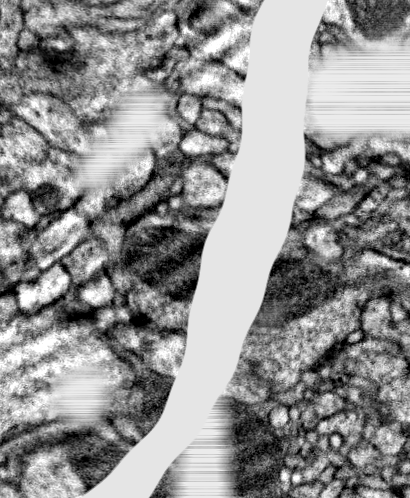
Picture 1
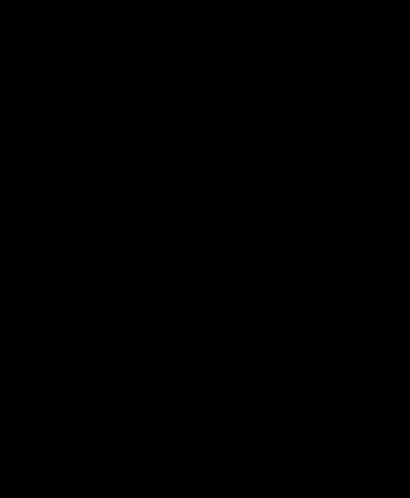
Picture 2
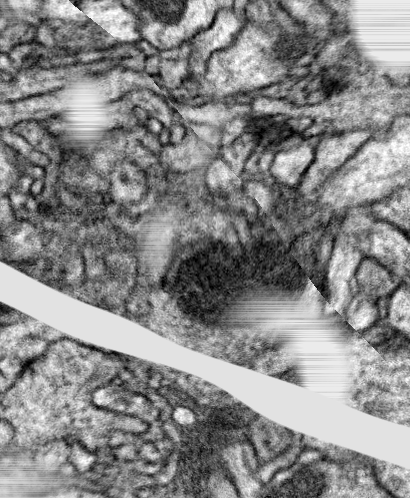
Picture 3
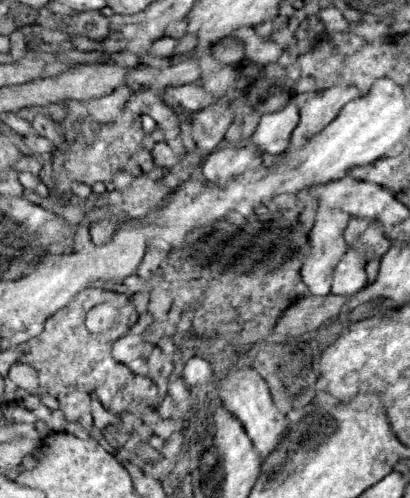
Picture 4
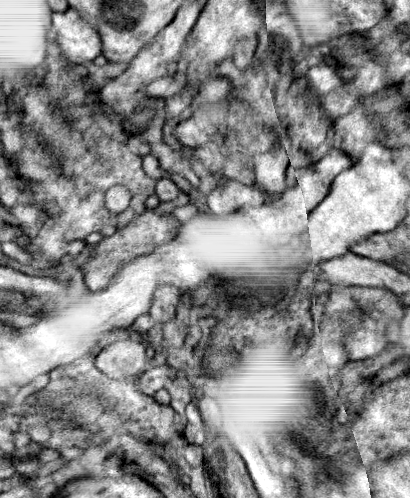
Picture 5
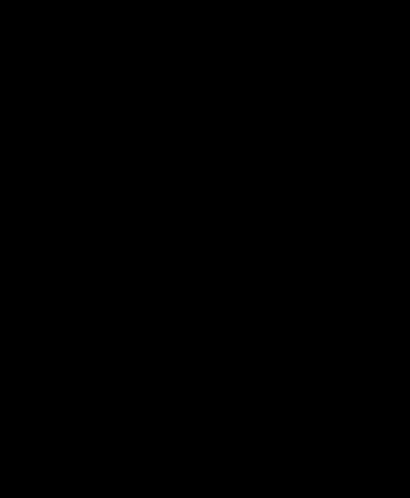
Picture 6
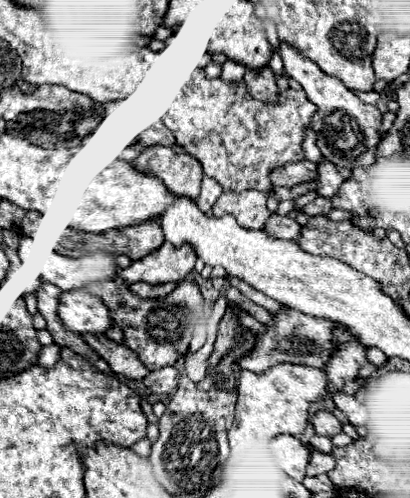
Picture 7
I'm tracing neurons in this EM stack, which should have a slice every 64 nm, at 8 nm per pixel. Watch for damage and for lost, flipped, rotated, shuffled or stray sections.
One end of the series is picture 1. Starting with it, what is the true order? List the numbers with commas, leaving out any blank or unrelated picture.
1, 3, 4, 5, 7

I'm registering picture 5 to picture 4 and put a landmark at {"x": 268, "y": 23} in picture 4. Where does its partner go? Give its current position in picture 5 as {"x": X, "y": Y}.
{"x": 248, "y": 55}

